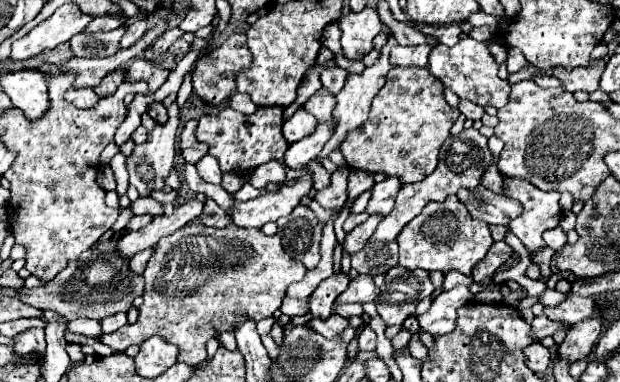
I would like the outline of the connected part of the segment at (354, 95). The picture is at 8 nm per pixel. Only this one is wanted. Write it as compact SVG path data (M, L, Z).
M391 35L391 37L389 37L389 41L387 41L387 45L381 49L381 57L379 57L379 61L377 61L373 67L367 67L361 75L349 75L349 77L347 77L347 81L345 81L345 85L343 85L343 89L335 95L337 105L335 105L335 109L333 109L333 119L335 119L333 135L331 135L331 139L325 143L323 151L315 157L315 161L317 161L317 163L321 163L321 159L329 157L329 155L331 155L331 151L337 151L337 149L341 147L341 141L347 137L347 133L351 133L353 129L359 129L359 127L367 121L371 99L379 93L379 89L381 89L381 87L383 87L383 83L385 83L385 75L387 75L387 73L389 73L389 69L393 67L393 65L389 63L389 51L391 51L395 45L397 45L397 41L393 41L393 35Z

